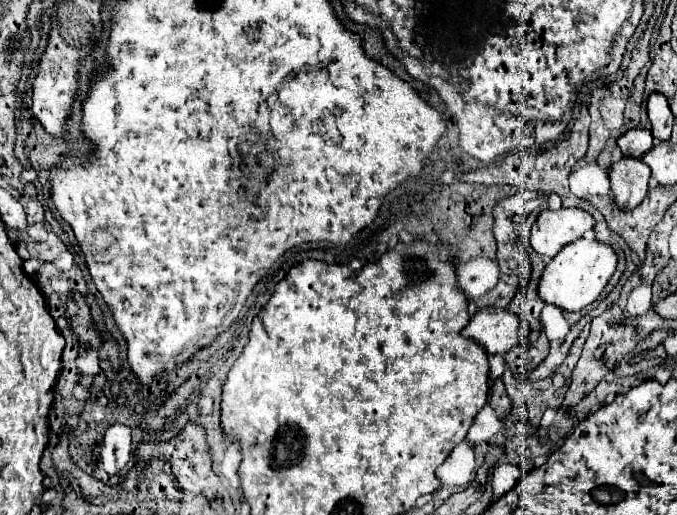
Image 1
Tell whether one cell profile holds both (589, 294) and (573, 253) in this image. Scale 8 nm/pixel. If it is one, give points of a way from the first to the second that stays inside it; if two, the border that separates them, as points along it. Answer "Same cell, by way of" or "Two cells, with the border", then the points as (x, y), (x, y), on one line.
Same cell, by way of (587, 283)

